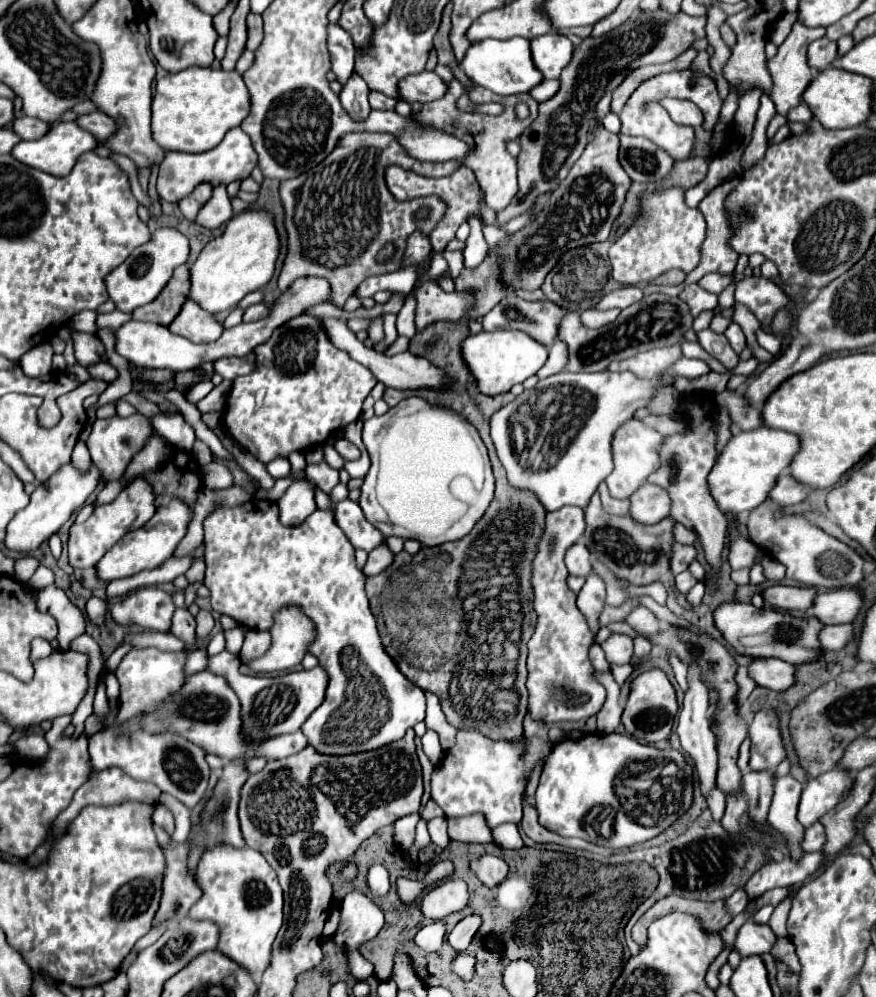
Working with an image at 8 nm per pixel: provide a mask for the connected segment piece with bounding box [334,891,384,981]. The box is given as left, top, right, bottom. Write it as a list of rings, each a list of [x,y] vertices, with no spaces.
[[[352,891],[342,899],[342,925],[334,935],[334,941],[346,951],[348,967],[354,979],[362,981],[374,975],[374,967],[366,961],[358,947],[370,941],[384,927],[384,913],[364,893]]]

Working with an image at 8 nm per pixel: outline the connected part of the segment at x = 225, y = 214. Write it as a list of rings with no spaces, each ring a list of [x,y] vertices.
[[[218,185],[218,189],[214,189],[212,199],[200,209],[196,223],[202,225],[202,227],[206,227],[206,229],[218,229],[232,215],[234,215],[234,211],[232,211],[232,205],[230,205],[230,197],[226,193],[226,187],[224,185]]]

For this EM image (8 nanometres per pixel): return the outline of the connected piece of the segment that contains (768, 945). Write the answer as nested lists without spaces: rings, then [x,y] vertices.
[[[746,921],[736,933],[732,949],[738,951],[740,957],[762,955],[772,949],[774,941],[776,941],[776,937],[768,925],[758,925],[754,921]]]

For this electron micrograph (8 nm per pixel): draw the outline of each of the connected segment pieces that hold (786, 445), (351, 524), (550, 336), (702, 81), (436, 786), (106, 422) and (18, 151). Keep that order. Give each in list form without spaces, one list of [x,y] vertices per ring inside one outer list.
[[[762,425],[754,431],[734,433],[708,475],[710,495],[716,499],[720,511],[742,515],[750,513],[754,507],[764,503],[768,499],[768,493],[776,485],[778,475],[790,467],[798,451],[800,437],[788,431],[778,431]]]
[[[350,499],[340,501],[334,507],[334,517],[336,517],[338,527],[344,531],[344,535],[356,549],[372,551],[384,543],[384,535],[366,521],[366,517],[356,501],[350,501]]]
[[[510,293],[484,317],[482,325],[486,331],[520,329],[550,347],[556,339],[558,317],[562,317],[562,313],[566,311],[552,301],[532,303]]]
[[[684,69],[684,71],[672,71],[672,73],[662,73],[662,75],[656,75],[654,79],[648,79],[644,81],[634,93],[632,97],[628,99],[628,103],[624,105],[624,111],[620,113],[620,119],[622,119],[622,133],[626,135],[642,135],[646,139],[650,139],[652,143],[656,143],[660,149],[664,149],[670,157],[674,157],[676,161],[684,161],[684,159],[690,159],[692,157],[692,149],[694,149],[694,143],[696,143],[696,135],[694,135],[694,129],[692,127],[686,127],[686,125],[678,125],[670,119],[668,111],[656,103],[658,99],[662,97],[674,97],[674,99],[688,99],[692,103],[696,103],[702,113],[704,113],[704,129],[706,131],[712,131],[716,121],[718,121],[718,115],[720,115],[720,109],[722,109],[722,99],[718,95],[718,89],[716,89],[716,83],[714,79],[710,77],[700,77],[696,79],[694,73],[690,69]]]
[[[458,731],[456,745],[446,753],[442,763],[432,773],[432,799],[444,809],[446,817],[464,817],[482,813],[490,829],[502,823],[520,823],[522,819],[522,797],[526,795],[526,785],[530,773],[538,763],[544,763],[552,751],[552,743],[540,737],[524,737],[522,743],[514,741],[492,741],[478,731]]]
[[[136,413],[132,417],[126,417],[126,419],[122,419],[118,415],[110,417],[110,419],[96,419],[86,445],[88,445],[88,451],[92,455],[94,467],[100,471],[100,479],[120,481],[124,477],[126,467],[132,461],[134,453],[138,453],[138,449],[142,449],[154,433],[156,431],[152,429],[148,417],[144,417],[140,413]]]
[[[68,121],[68,123],[58,123],[54,125],[42,139],[36,139],[36,141],[20,141],[14,149],[12,149],[12,155],[28,165],[28,167],[34,167],[34,169],[40,169],[40,171],[46,171],[50,175],[56,175],[56,177],[66,177],[74,163],[78,161],[78,157],[86,151],[92,151],[96,147],[96,141],[94,141],[94,135],[84,131],[82,127],[78,127],[74,121]]]

